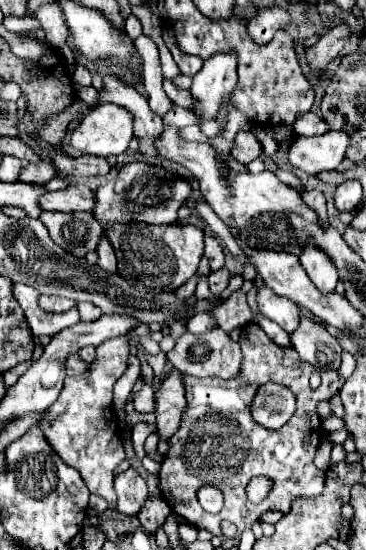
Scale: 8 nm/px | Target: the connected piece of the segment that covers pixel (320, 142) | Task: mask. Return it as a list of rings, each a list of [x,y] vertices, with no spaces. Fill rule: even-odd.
[[[325,132],[321,136],[295,136],[289,142],[287,158],[293,168],[309,174],[323,170],[335,170],[349,146],[349,136],[345,132]]]

